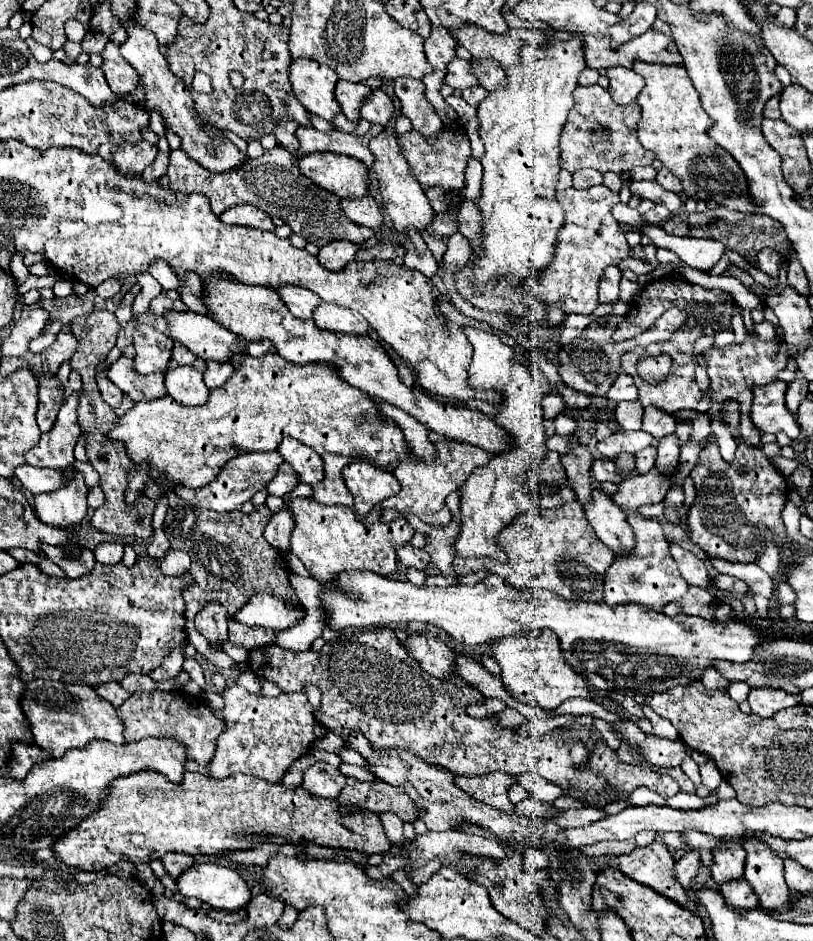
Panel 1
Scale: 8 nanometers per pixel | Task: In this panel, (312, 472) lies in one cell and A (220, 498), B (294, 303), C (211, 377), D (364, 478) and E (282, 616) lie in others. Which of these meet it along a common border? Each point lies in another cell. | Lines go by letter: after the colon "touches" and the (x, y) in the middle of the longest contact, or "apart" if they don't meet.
A: touches (280, 455)
B: apart
C: apart
D: apart
E: apart

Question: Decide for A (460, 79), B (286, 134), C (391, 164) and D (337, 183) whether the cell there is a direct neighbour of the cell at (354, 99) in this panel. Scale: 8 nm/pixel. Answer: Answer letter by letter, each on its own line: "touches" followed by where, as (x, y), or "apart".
A: apart
B: apart
C: apart
D: apart

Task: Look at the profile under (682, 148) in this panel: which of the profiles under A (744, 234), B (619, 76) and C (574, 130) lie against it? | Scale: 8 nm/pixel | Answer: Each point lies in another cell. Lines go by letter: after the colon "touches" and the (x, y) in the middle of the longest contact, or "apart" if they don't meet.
A: touches (736, 210)
B: touches (642, 78)
C: touches (637, 134)

